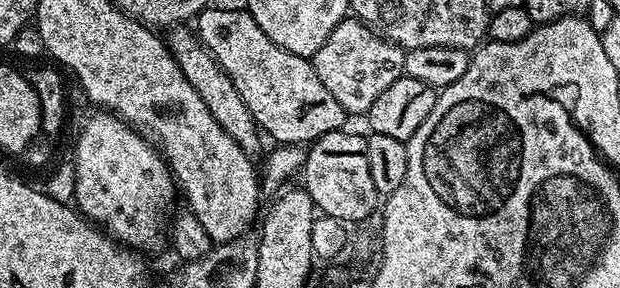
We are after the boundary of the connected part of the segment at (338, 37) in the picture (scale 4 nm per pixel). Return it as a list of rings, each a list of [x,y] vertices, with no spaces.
[[[346,17],[342,23],[335,25],[331,37],[327,37],[323,49],[319,49],[313,54],[311,62],[319,81],[323,81],[325,88],[331,92],[331,97],[335,97],[335,101],[339,101],[339,105],[343,105],[346,116],[364,116],[371,109],[371,105],[375,105],[379,93],[383,93],[383,89],[387,89],[387,85],[391,85],[395,80],[401,78],[405,69],[405,51],[397,44],[389,43],[380,35],[375,34],[360,19]]]

